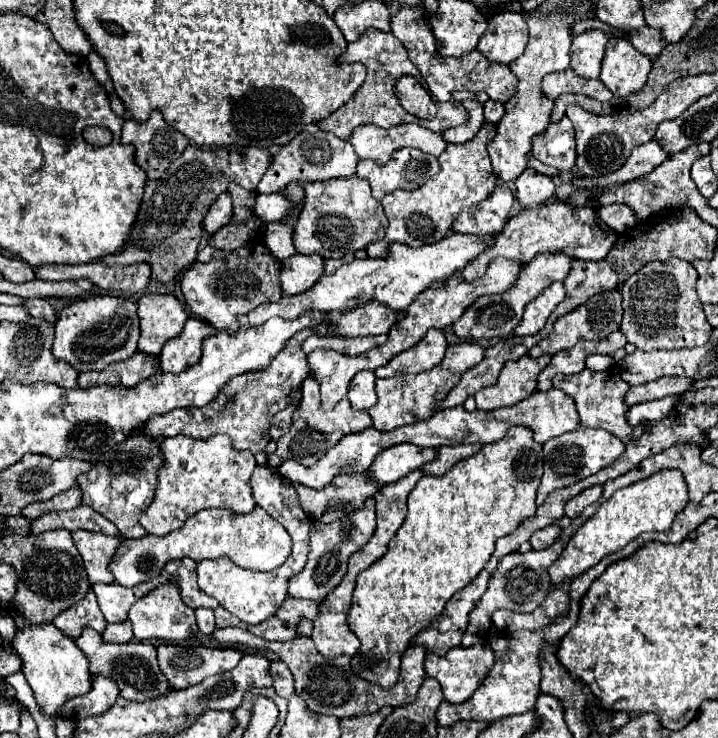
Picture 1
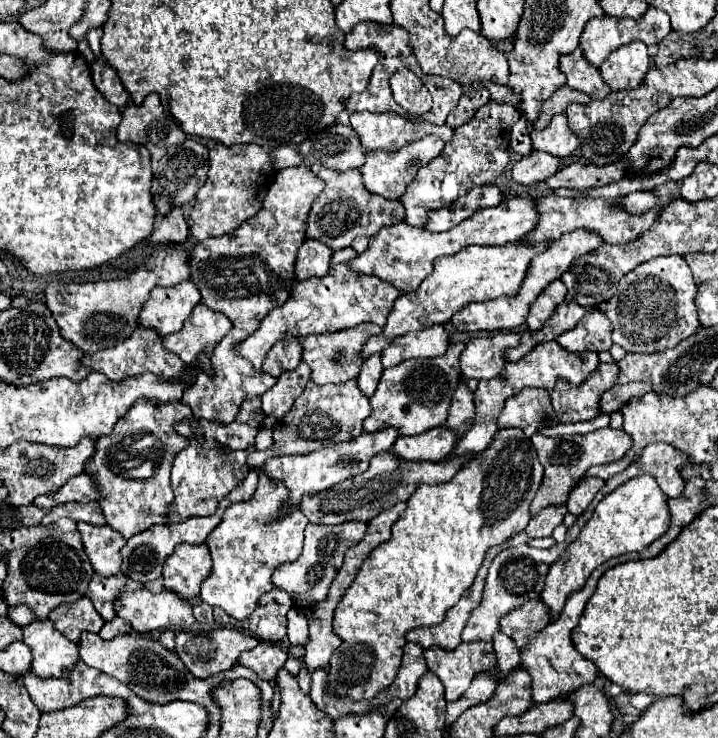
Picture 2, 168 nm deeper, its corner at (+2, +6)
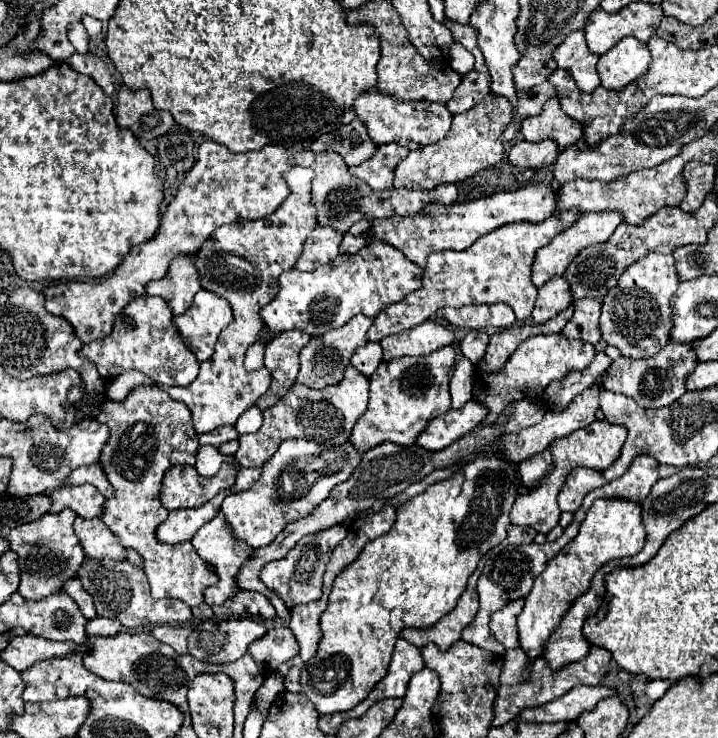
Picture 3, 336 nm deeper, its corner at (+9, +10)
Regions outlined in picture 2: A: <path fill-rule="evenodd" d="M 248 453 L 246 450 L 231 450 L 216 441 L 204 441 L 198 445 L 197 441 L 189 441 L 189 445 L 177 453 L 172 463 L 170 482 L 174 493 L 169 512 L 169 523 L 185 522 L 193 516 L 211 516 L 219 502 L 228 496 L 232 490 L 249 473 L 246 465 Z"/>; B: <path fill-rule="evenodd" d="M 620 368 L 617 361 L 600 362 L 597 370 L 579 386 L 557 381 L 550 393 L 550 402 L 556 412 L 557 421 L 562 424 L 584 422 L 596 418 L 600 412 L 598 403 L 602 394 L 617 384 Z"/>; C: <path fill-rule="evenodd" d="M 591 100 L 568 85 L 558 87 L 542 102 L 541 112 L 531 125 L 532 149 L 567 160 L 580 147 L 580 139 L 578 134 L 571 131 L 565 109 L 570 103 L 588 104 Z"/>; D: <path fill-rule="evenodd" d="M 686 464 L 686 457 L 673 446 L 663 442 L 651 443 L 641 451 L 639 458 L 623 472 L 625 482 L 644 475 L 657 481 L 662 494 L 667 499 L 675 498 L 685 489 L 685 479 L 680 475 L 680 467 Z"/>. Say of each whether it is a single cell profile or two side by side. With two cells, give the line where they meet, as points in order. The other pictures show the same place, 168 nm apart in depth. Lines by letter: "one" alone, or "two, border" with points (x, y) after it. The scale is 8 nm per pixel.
A: one
B: one
C: two, border (564, 113), (556, 113), (540, 129), (531, 129)
D: one

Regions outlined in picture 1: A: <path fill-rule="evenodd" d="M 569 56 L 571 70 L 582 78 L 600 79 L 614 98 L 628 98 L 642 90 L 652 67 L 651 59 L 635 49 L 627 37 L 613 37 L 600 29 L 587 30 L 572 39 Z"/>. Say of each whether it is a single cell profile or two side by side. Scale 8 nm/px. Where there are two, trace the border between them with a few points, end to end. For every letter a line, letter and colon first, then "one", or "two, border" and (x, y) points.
A: two, border (611, 36), (605, 44), (602, 55), (599, 70), (600, 78)

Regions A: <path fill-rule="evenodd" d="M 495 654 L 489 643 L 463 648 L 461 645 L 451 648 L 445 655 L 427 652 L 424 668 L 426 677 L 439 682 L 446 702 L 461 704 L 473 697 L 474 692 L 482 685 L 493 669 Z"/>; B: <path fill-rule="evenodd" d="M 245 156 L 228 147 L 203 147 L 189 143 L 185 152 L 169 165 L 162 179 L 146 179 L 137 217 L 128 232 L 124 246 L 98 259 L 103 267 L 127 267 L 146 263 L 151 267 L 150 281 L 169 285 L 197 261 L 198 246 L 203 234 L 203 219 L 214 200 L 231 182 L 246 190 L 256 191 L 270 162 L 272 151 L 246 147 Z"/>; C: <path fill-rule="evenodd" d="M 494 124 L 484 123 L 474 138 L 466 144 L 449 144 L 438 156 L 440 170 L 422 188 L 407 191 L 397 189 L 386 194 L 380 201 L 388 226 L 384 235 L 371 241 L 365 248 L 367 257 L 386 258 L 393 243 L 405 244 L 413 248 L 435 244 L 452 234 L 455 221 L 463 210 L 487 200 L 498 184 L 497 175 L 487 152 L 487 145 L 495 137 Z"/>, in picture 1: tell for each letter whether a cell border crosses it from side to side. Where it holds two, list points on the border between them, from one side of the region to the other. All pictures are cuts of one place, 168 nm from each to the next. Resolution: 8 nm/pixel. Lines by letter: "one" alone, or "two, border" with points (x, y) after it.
A: one
B: one
C: one

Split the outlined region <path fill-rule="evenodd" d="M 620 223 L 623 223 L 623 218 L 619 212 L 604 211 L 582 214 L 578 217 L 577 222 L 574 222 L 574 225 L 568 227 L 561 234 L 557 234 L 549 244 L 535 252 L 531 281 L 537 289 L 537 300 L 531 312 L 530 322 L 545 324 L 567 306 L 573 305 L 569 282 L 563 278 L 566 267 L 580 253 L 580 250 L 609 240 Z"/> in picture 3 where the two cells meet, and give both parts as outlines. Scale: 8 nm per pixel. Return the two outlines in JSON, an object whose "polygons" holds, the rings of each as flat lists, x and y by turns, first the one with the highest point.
{"polygons":[[[604,211,599,213,586,213,578,217,577,222,557,234,549,244,535,252,535,258,531,269,531,281,536,289,540,289,550,278,563,276,566,267,574,260,580,250,589,246,595,246,609,240,614,230,620,223,623,223,622,215,619,212]],[[563,276,550,278,537,289,537,300,532,309,530,322,545,324,567,306,573,305,569,282]]]}

